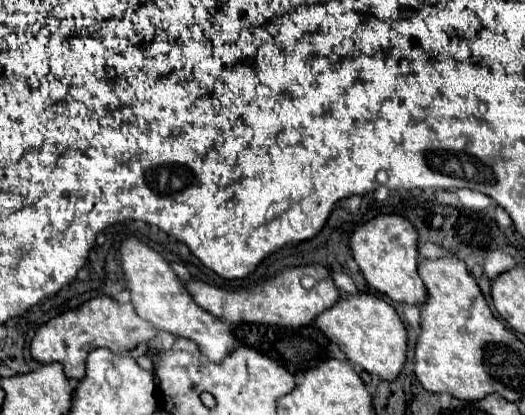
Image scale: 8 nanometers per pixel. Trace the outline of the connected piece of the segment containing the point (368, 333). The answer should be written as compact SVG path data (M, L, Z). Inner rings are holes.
M374 293L342 295L314 319L316 327L334 341L348 359L380 359L380 377L392 381L406 361L406 327L392 305Z

